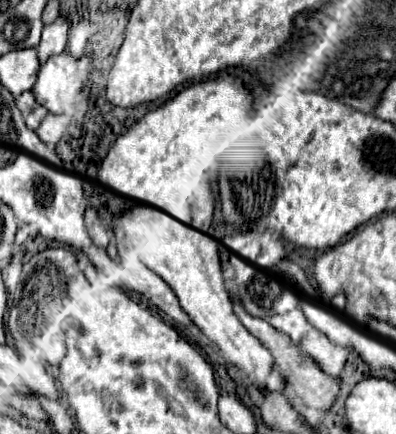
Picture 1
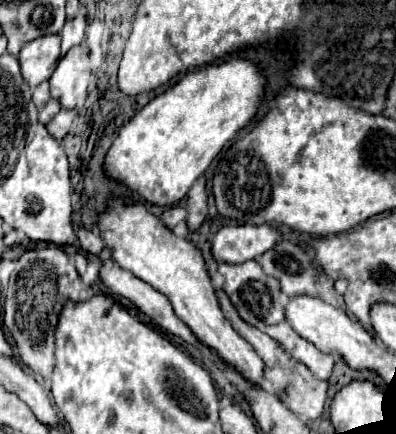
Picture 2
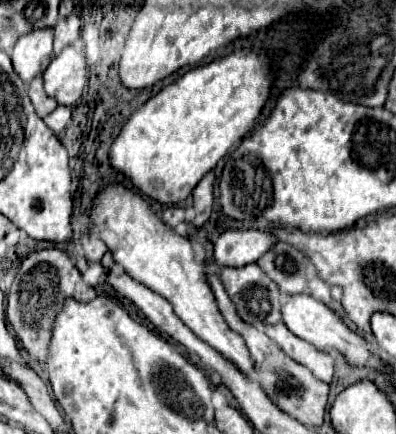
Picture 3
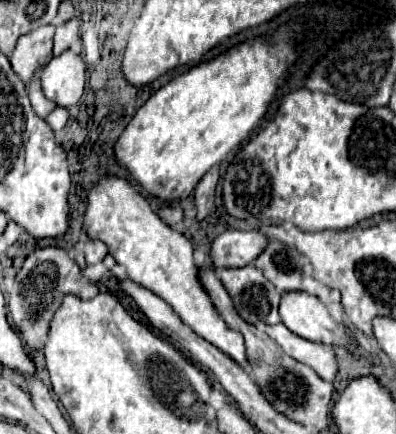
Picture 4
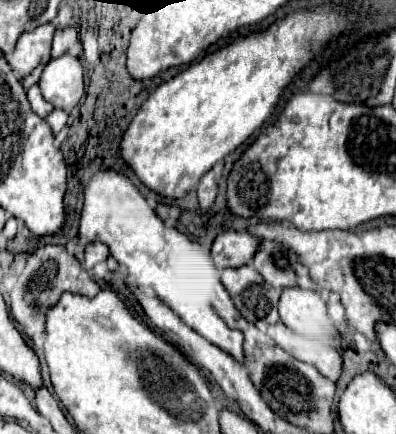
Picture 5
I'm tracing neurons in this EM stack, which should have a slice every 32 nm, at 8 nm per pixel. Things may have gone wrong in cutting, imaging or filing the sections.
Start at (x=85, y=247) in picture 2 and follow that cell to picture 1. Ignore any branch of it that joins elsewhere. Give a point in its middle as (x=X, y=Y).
(x=99, y=235)

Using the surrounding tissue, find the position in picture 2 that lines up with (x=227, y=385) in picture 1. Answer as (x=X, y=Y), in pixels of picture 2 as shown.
(x=227, y=393)

